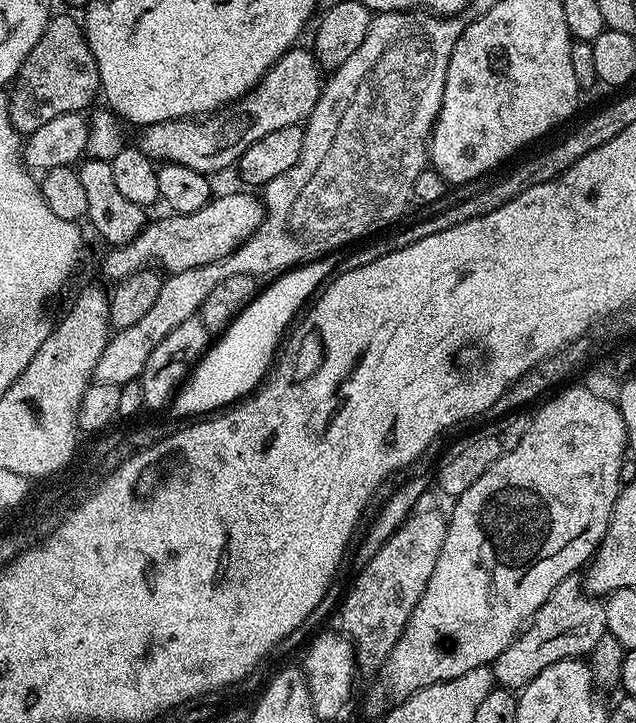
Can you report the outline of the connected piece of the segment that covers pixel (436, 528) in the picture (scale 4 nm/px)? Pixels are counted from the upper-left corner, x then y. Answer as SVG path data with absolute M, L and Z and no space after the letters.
M423 508L412 512L368 564L356 572L356 581L354 576L338 608L339 631L351 640L357 665L371 674L379 673L390 650L394 650L414 606L418 606L426 590L426 582L430 582L430 574L434 574L434 562L442 554L442 542L446 542L445 513Z

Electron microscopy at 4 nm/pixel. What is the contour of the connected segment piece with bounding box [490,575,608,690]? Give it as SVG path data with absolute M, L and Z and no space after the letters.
M579 575L568 576L542 602L534 619L521 631L515 640L498 654L490 667L495 683L502 688L519 690L525 688L546 666L554 666L554 662L584 658L592 651L598 638L607 633L606 610L597 597L589 596Z

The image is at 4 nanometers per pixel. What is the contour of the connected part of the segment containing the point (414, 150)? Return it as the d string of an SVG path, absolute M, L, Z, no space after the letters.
M423 10L375 13L370 30L366 30L366 38L362 38L362 46L358 46L342 66L334 69L329 80L327 77L323 81L318 102L303 125L304 141L298 162L290 166L286 174L278 174L278 178L263 185L264 217L252 237L218 262L171 273L162 290L158 290L158 299L154 306L150 306L150 311L139 322L134 322L134 326L109 335L106 350L102 350L102 356L98 358L95 379L101 384L118 385L139 380L146 358L150 358L150 350L154 350L174 326L197 315L202 302L206 302L206 294L210 294L222 278L230 278L230 274L272 278L290 268L335 253L335 248L351 240L363 241L384 230L379 228L394 223L403 214L404 207L409 207L414 178L425 172L429 163L428 142L442 106L450 54L464 33L465 21L460 19L459 15L437 16Z

